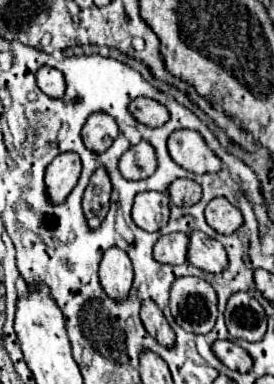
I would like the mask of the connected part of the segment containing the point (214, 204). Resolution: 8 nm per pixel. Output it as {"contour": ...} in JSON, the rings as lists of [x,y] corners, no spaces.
{"contour":[[[212,198],[204,210],[206,222],[218,234],[232,234],[242,224],[242,214],[226,198]]]}

